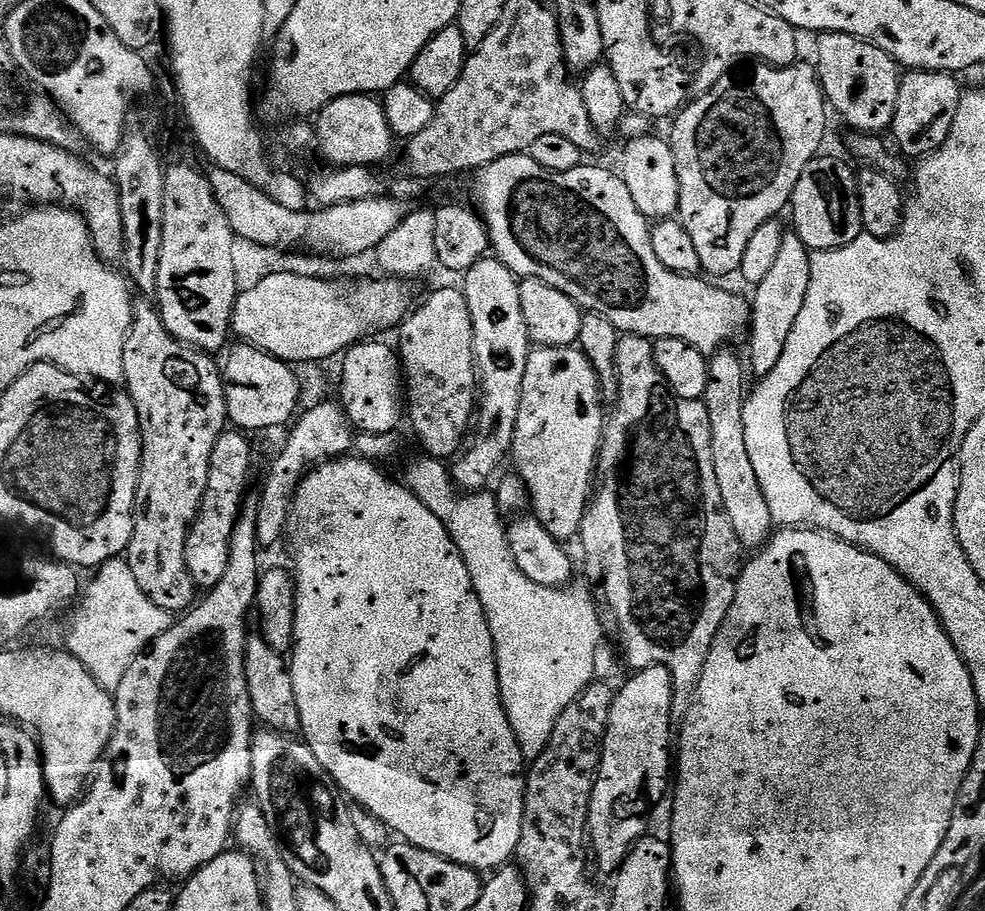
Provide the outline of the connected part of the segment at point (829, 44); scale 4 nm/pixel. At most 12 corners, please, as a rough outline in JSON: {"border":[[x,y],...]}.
{"border":[[825,32],[815,67],[831,111],[860,134],[892,127],[901,65]]}

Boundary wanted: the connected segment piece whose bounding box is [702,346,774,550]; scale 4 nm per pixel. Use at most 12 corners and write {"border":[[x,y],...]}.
{"border":[[731,347],[708,361],[714,474],[745,549],[772,539],[744,425],[746,364]]}

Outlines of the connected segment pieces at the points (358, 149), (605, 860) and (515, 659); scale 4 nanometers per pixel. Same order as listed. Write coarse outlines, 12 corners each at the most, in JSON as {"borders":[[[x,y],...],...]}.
{"borders":[[[343,96],[318,114],[332,166],[376,166],[394,143],[383,103]],[[662,665],[612,697],[588,839],[620,871],[670,792],[674,682]],[[427,454],[406,483],[444,523],[494,638],[525,761],[597,679],[600,612],[532,582],[488,490]]]}

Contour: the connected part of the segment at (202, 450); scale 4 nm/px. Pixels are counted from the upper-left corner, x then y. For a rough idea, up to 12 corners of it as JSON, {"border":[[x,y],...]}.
{"border":[[132,309],[144,443],[126,559],[154,606],[198,596],[188,532],[229,423],[221,365]]}

